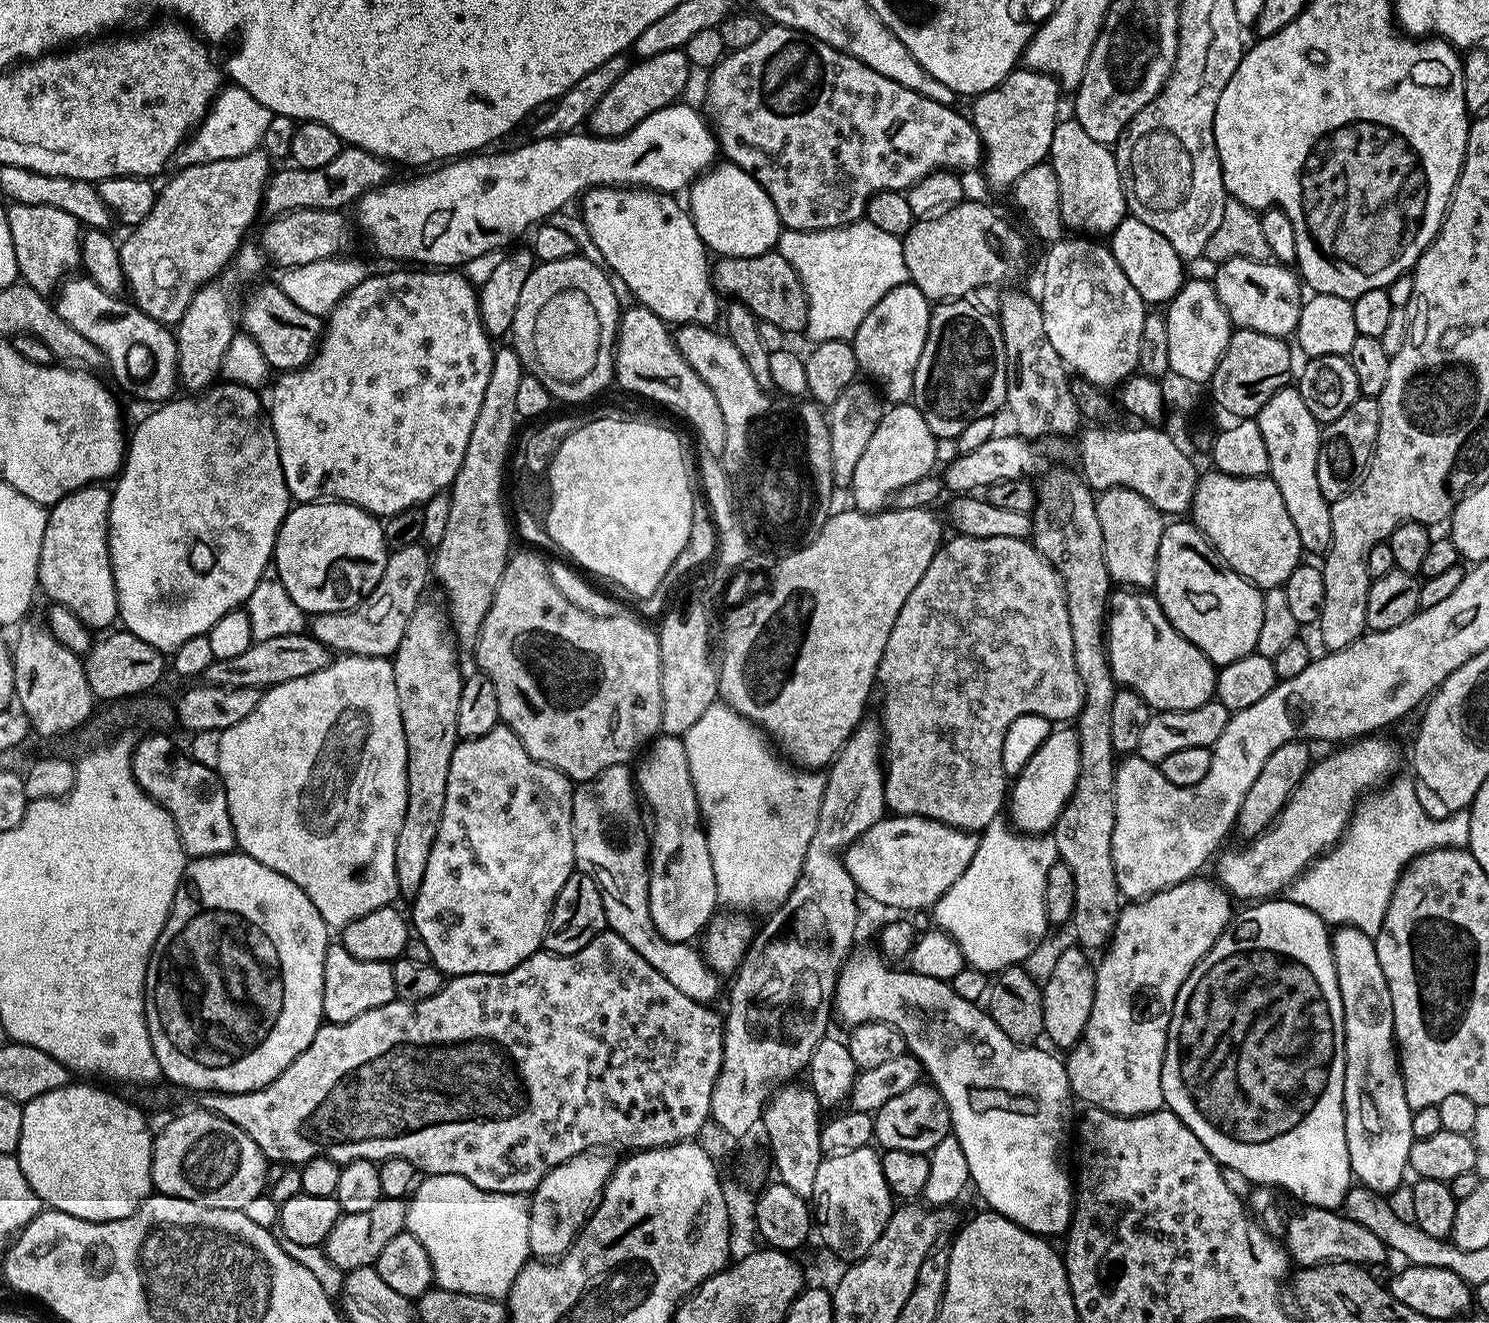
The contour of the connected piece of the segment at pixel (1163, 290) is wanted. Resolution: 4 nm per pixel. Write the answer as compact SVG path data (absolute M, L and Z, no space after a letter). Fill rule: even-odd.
M1128 214L1111 232L1110 247L1118 266L1122 266L1122 274L1130 278L1130 283L1134 290L1138 290L1145 305L1164 306L1179 294L1186 279L1185 261L1180 259L1178 250L1174 250L1174 246L1170 246L1170 242L1166 242L1158 230L1154 230L1154 226L1146 226L1146 222Z

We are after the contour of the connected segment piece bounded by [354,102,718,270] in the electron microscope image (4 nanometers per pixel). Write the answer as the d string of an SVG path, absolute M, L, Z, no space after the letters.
M677 102L670 105L669 108L663 108L654 114L650 114L650 118L642 118L642 122L638 122L638 126L634 126L634 130L630 130L624 136L602 138L601 136L591 134L583 134L584 136L580 136L581 134L565 134L563 136L532 138L529 144L524 144L521 148L512 148L509 152L492 152L493 150L488 150L483 154L469 154L463 158L453 159L451 162L441 163L439 166L425 171L428 172L425 176L416 176L413 180L400 180L397 184L395 182L389 182L380 185L378 188L371 188L354 205L354 211L356 211L356 216L354 215L355 227L359 231L361 228L362 231L369 232L372 235L373 242L376 243L377 250L388 260L413 260L416 263L413 265L416 266L439 266L444 270L452 270L457 266L467 266L474 258L478 258L478 254L499 252L507 249L509 246L515 245L517 243L515 240L524 231L527 233L533 226L555 217L552 215L559 208L566 207L575 196L576 199L583 197L589 188L646 188L653 192L666 192L669 194L683 193L697 176L703 176L718 160L718 145L709 121L701 113L700 117L690 105L684 103Z

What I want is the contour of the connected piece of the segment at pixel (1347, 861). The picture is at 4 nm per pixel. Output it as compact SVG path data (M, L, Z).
M1397 775L1379 790L1361 799L1340 841L1310 864L1293 884L1288 885L1287 900L1306 906L1306 910L1314 910L1314 914L1318 914L1318 918L1322 918L1329 926L1357 928L1362 930L1362 934L1375 938L1386 918L1394 886L1400 881L1401 874L1408 869L1411 860L1439 848L1467 848L1470 811L1452 810L1444 814L1448 816L1440 816L1435 820L1424 809L1424 804L1416 793L1417 781L1411 775L1408 776Z

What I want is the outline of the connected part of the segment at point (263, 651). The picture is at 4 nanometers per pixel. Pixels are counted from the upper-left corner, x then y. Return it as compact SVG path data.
M307 631L279 635L265 641L253 642L248 649L234 658L215 660L204 671L203 683L223 688L258 688L267 690L275 684L290 682L294 678L306 678L306 674L318 674L334 659L333 653L322 646Z

